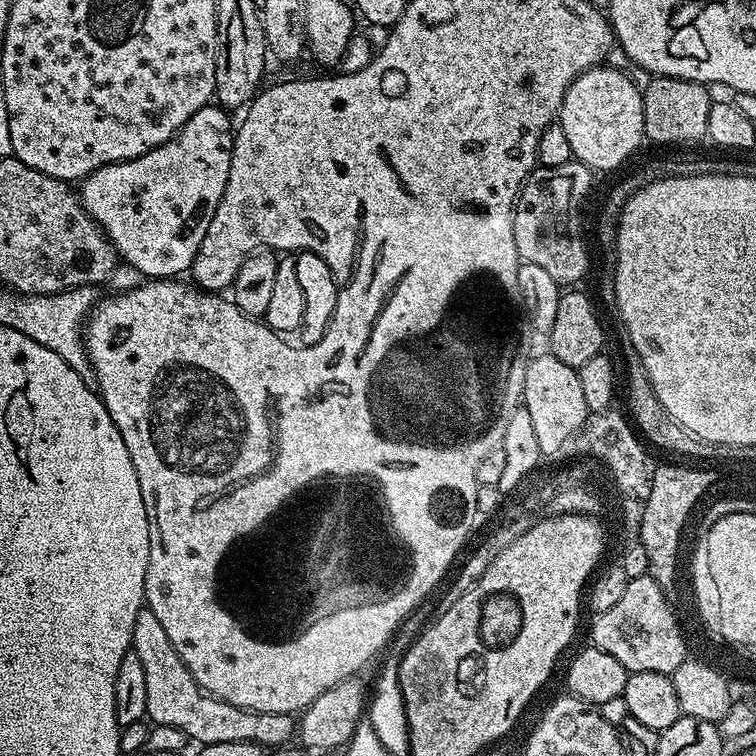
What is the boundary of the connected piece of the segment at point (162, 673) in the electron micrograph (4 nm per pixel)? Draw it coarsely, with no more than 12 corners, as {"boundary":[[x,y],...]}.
{"boundary":[[147,606],[131,651],[146,670],[147,719],[197,745],[283,748],[298,724],[211,696]]}

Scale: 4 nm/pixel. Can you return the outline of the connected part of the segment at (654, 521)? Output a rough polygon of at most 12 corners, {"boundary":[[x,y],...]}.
{"boundary":[[660,465],[638,542],[648,575],[672,585],[673,557],[688,504],[700,492],[700,466]]}

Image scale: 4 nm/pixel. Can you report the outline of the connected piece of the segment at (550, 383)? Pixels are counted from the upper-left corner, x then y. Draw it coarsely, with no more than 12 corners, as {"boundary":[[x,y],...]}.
{"boundary":[[551,354],[525,366],[522,407],[540,454],[589,416],[579,371]]}

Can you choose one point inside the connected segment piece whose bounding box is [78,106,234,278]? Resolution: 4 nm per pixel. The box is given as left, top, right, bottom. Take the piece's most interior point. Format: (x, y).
(155, 210)

